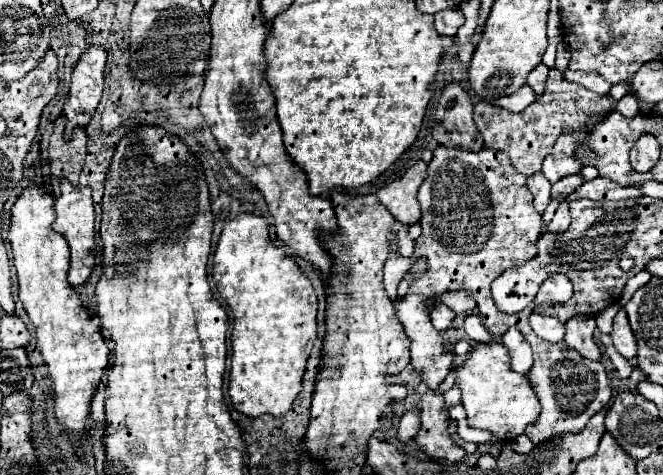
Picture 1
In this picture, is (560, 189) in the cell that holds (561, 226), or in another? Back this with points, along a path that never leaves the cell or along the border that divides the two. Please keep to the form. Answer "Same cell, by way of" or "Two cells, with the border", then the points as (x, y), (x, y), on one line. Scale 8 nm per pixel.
Two cells, with the border (545, 228), (551, 223), (551, 220), (553, 219), (553, 216), (555, 215), (555, 212), (557, 211), (559, 204), (561, 204), (562, 201), (566, 201)

